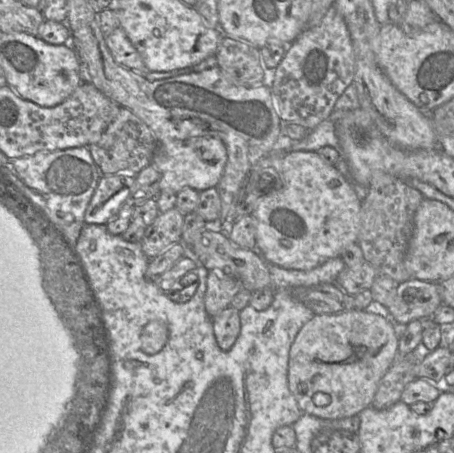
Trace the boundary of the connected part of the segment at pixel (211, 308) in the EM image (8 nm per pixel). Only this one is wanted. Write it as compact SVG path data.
M218 269L209 270L206 285L204 304L211 318L230 306L234 296L243 289L240 280Z

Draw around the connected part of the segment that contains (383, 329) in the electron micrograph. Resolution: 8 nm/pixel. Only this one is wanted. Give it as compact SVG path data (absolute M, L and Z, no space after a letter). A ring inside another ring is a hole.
M373 306L370 310L353 309L336 314L318 314L313 316L306 324L302 326L297 333L289 351L288 360L288 387L302 413L306 413L325 420L336 420L359 415L360 412L371 406L379 383L388 369L399 357L398 355L399 337L396 333L396 324L384 312Z

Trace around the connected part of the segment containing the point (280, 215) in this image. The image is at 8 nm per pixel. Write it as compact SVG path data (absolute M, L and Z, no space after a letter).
M290 151L281 158L280 169L277 171L281 178L281 187L274 188L260 197L256 208L251 213L257 220L256 250L265 261L271 262L286 269L311 270L330 258L341 257L342 252L354 242L357 242L360 226L360 211L362 201L358 198L351 184L339 172L335 165L328 163L317 151Z

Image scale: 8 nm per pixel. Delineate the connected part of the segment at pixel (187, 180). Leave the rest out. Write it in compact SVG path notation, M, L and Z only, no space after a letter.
M196 136L187 139L159 140L158 147L150 164L161 173L160 191L178 193L185 187L202 191L216 187L228 159L223 141L213 136Z

